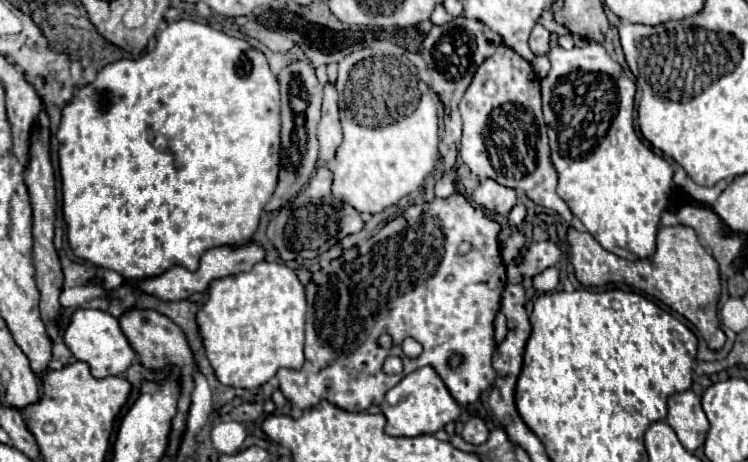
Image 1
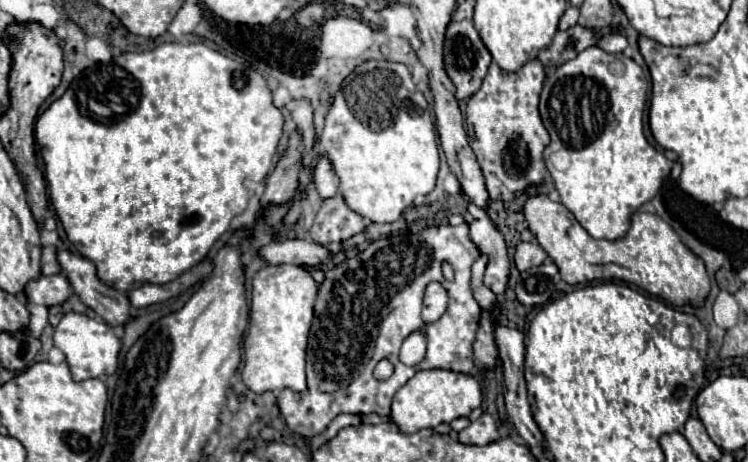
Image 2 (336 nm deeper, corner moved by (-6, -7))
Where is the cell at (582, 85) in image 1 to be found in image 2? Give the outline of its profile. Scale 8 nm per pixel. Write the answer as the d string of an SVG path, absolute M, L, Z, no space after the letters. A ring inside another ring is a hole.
M589 46L577 58L559 66L555 74L543 82L539 112L551 136L543 158L561 196L561 204L593 238L617 240L625 236L631 214L659 192L673 166L673 162L657 152L643 134L641 120L645 102L647 80L641 66L633 58L627 58L623 54L609 54L599 46Z

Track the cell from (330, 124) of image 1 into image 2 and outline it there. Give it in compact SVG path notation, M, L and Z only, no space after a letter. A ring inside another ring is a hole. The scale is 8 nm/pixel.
M325 156L315 168L315 186L317 186L317 192L319 192L319 196L323 200L335 196L337 190L339 190L339 178L335 176L333 166L331 166L331 162Z

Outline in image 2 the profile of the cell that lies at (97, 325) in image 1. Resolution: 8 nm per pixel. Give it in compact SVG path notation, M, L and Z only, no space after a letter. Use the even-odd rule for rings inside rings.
M67 312L55 328L55 346L67 356L73 380L77 382L87 378L105 378L117 370L121 340L111 332L111 328L103 320L95 320L77 312Z

